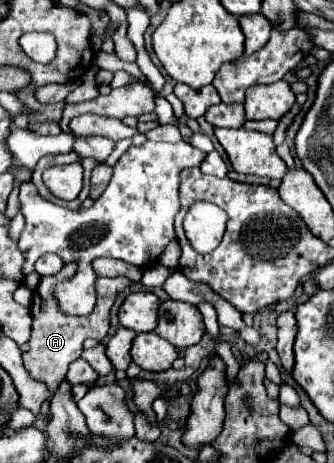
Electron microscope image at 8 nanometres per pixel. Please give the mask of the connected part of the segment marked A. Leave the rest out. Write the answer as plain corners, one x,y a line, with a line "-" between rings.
65,263
61,267
61,271
57,275
45,275
41,277
39,287
33,291
33,299
31,299
31,315
33,315
33,329
31,329
31,337
29,337
29,351
23,353
23,365
27,369
27,373
45,383
49,393
57,393
57,385
61,385
61,381
65,381
65,373
69,363
73,363
81,351
83,351
83,341
87,337
93,337
97,341
101,341
107,331
109,331
109,309
117,297
119,291
123,291
125,287
131,285
131,281
127,277
111,277
111,279
97,279
95,289
97,289
97,305
93,309
91,315
87,317
65,317
59,313
57,303
53,299
53,287
57,281
71,277
76,272
77,265
75,263

